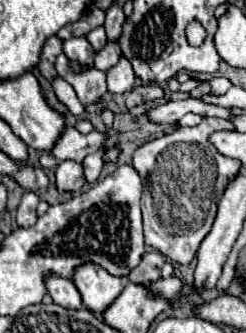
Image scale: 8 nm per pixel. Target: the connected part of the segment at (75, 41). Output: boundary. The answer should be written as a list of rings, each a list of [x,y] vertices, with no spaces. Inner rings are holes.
[[[71,37],[63,41],[63,51],[71,61],[79,61],[85,67],[93,67],[93,57],[95,51],[87,37]]]

